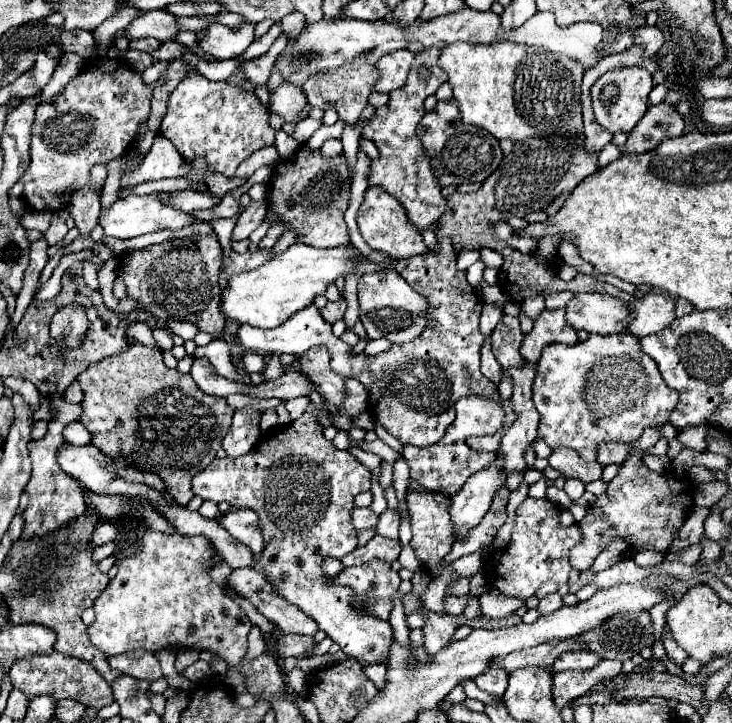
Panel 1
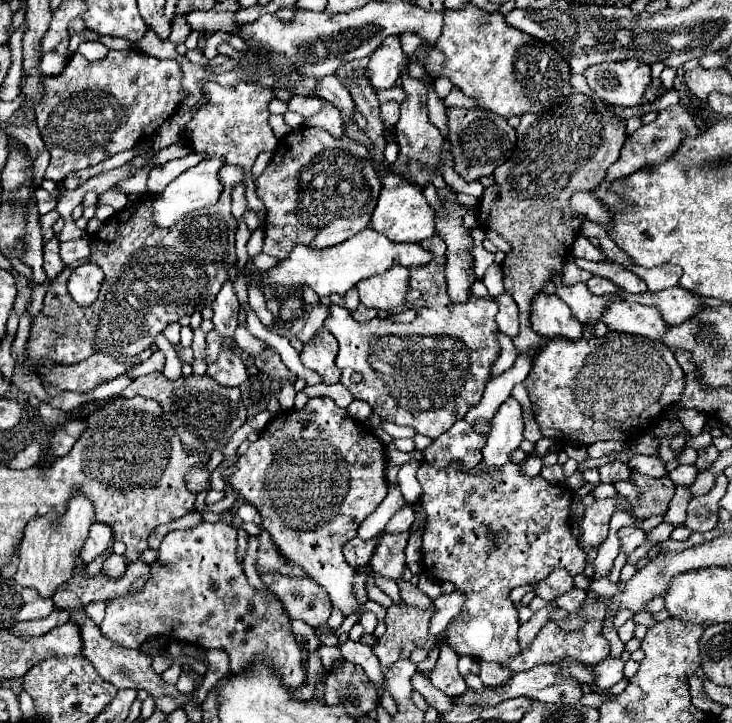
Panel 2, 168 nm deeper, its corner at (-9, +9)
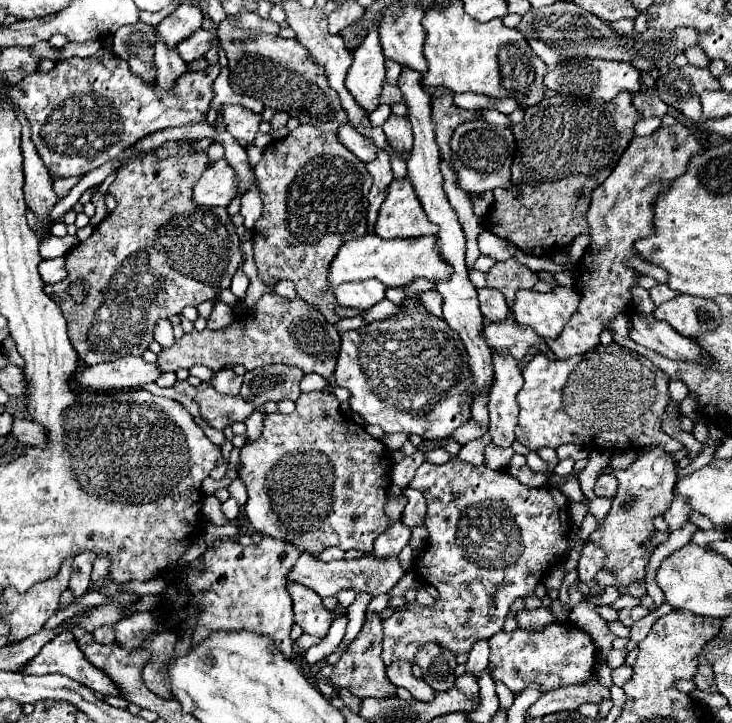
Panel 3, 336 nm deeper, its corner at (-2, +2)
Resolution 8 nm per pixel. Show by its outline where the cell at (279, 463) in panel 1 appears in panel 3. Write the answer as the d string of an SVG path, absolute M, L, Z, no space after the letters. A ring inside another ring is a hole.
M301 393L295 405L297 409L291 415L265 415L261 437L241 447L239 479L245 483L249 495L245 503L247 519L261 535L285 539L301 553L309 553L313 557L319 557L321 551L333 545L343 551L371 551L375 537L387 529L387 517L383 511L389 483L387 473L391 471L391 467L387 469L387 459L391 463L387 447L355 421L351 427L351 421L341 415L339 401L331 393Z

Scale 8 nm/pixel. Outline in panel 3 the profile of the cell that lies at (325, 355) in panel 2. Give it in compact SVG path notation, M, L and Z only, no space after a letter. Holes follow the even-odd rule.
M263 295L253 309L237 313L233 325L219 331L193 331L175 341L173 347L163 349L157 357L159 371L189 369L193 365L205 365L211 371L223 367L243 365L247 371L257 367L269 367L275 363L299 367L303 373L317 373L327 381L333 381L333 369L339 353L339 333L325 321L325 317L305 303L303 299L285 299L281 295Z

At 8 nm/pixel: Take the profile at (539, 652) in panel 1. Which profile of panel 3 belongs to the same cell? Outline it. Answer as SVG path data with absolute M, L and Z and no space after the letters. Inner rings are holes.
M612 648L609 652L609 655L607 655L607 665L609 667L619 667L625 663L625 657L627 654L627 649L624 648L622 650L618 650L615 648Z

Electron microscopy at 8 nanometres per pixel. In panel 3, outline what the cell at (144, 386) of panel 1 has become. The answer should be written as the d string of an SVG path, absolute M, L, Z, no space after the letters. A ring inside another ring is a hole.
M177 381L175 391L189 395L199 405L201 417L217 431L223 431L227 423L231 425L235 421L245 421L253 413L251 403L243 401L239 395L237 397L221 395L209 383L193 387L187 381Z

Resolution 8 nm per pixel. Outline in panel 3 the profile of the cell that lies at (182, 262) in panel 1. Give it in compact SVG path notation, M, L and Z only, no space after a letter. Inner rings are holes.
M181 141L181 151L175 157L159 161L153 153L147 153L133 163L123 165L117 171L109 193L117 199L115 211L111 211L91 233L89 239L77 243L65 255L67 277L61 283L45 285L47 295L61 307L67 319L69 341L85 365L97 365L103 361L115 361L125 355L143 355L153 341L153 329L161 319L181 315L183 307L197 307L203 301L217 299L219 291L231 285L239 263L243 261L241 243L235 235L235 225L225 207L199 207L191 203L191 187L195 179L209 165L205 153L189 153L191 141ZM83 277L89 283L89 293L83 305L71 303L67 287Z

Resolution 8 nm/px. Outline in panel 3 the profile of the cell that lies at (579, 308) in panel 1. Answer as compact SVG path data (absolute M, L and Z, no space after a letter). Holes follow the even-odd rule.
M635 315L629 337L667 359L699 359L699 355L703 355L701 347L697 347L693 339L679 335L669 327L669 323L659 321L653 315Z

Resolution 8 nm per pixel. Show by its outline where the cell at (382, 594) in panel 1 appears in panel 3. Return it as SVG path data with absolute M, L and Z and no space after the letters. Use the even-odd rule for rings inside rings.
M397 521L395 525L391 525L387 531L383 531L383 533L375 539L375 545L373 545L371 555L373 555L375 559L395 557L395 555L399 555L401 549L409 543L409 537L411 537L409 527L403 525L401 521Z

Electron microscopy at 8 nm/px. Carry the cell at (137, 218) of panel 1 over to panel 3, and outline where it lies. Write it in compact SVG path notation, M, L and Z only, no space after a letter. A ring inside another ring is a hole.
M225 159L211 163L201 175L201 179L193 185L193 201L197 205L221 205L225 207L229 199L237 193L235 173L225 163Z

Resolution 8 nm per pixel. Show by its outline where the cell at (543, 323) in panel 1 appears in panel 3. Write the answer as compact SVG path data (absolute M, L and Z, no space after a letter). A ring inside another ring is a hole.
M557 287L549 293L519 291L513 317L519 325L531 327L543 339L555 339L565 329L581 297L575 289Z

